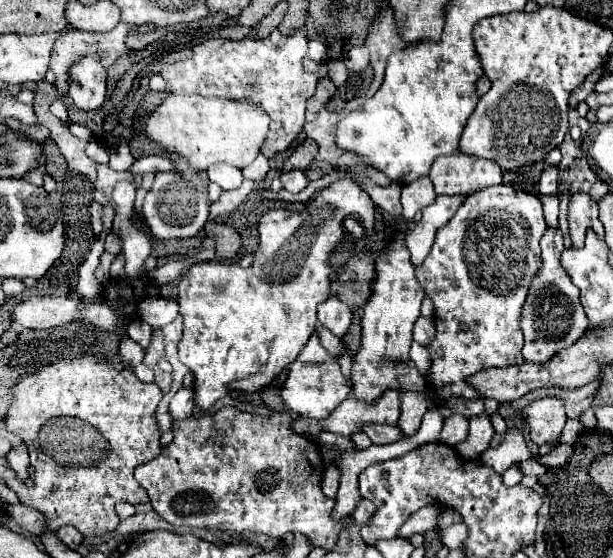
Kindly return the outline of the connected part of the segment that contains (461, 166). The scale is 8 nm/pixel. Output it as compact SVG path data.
M464 152L438 156L430 170L436 194L472 194L484 186L502 182L502 168L488 158L476 158Z

